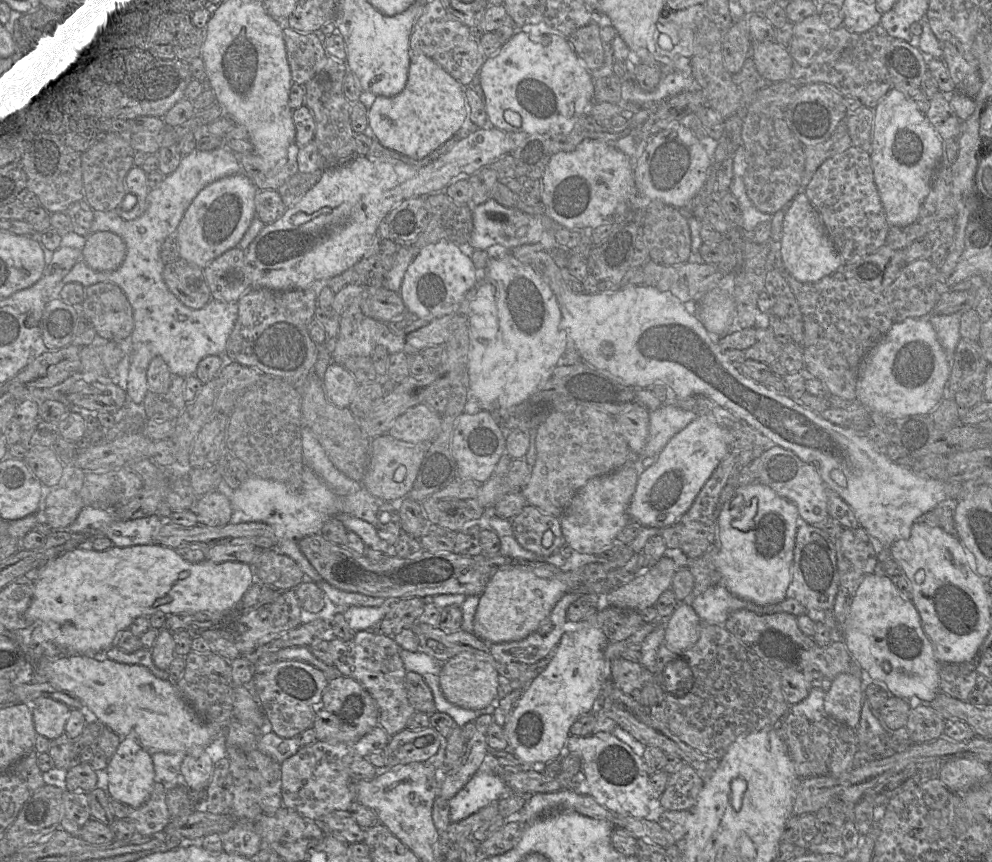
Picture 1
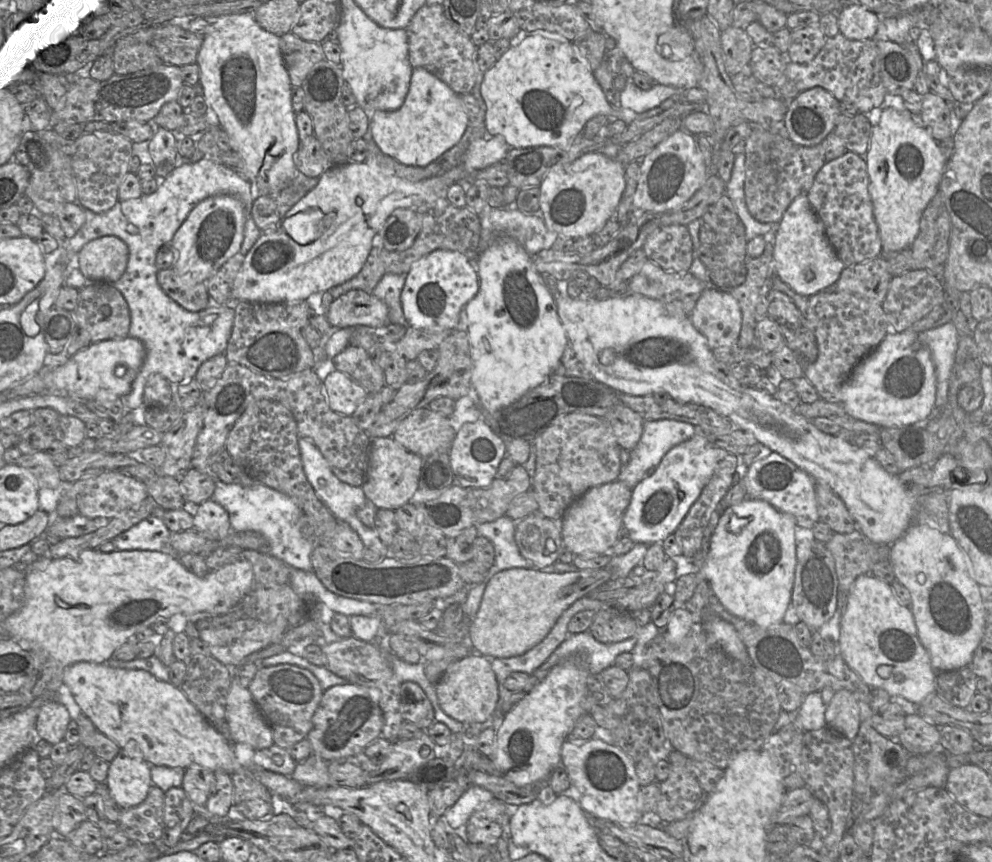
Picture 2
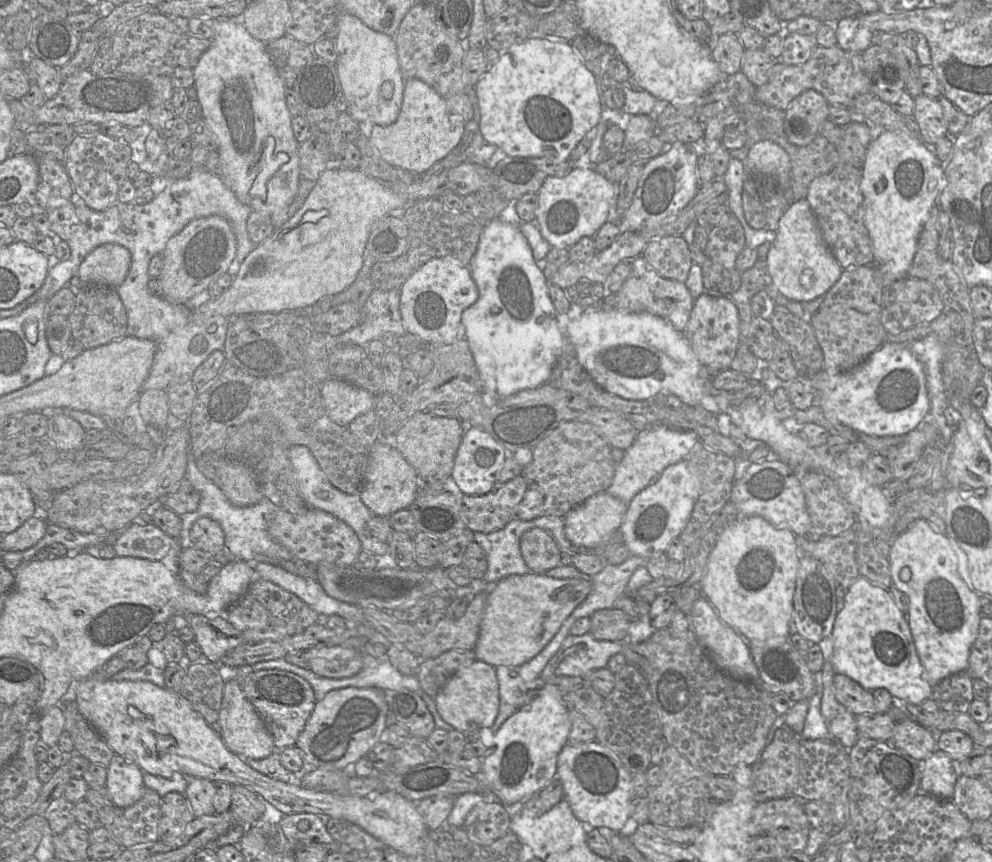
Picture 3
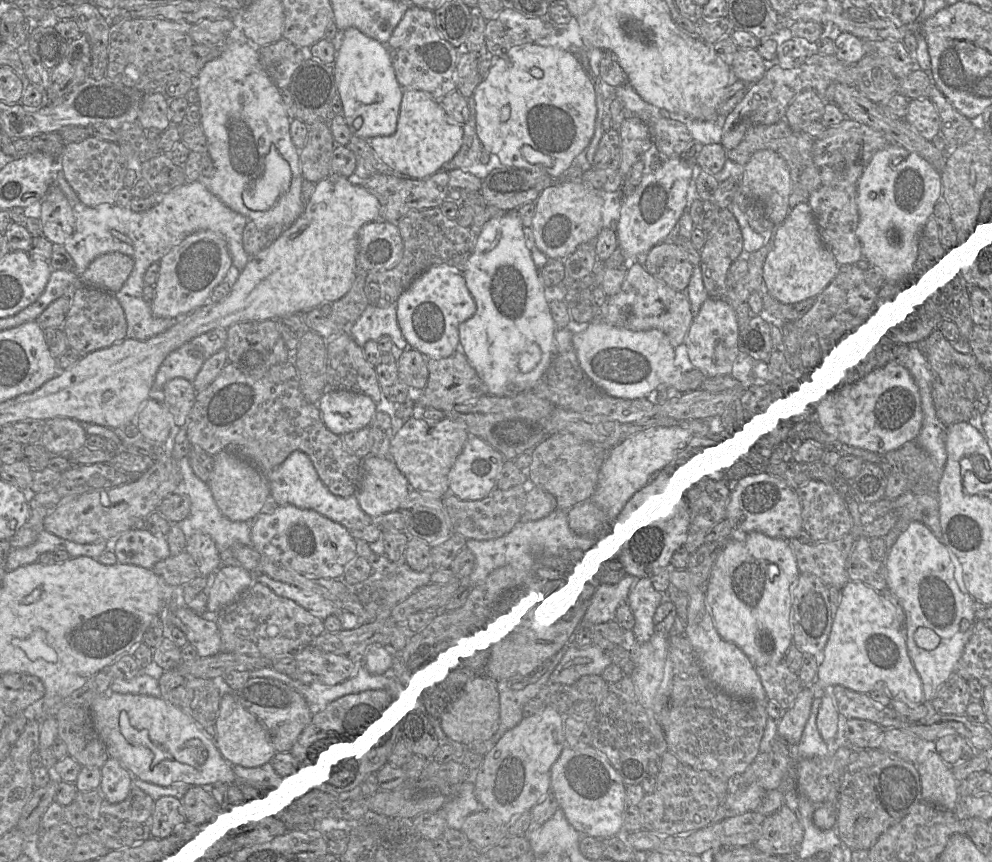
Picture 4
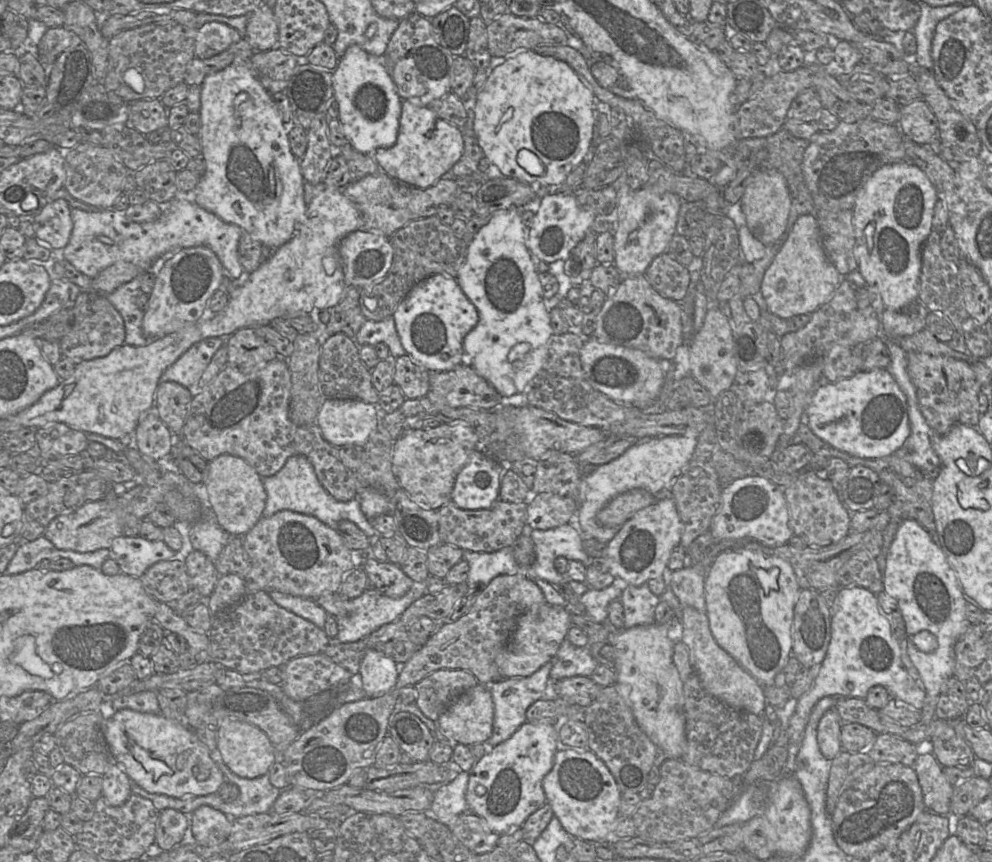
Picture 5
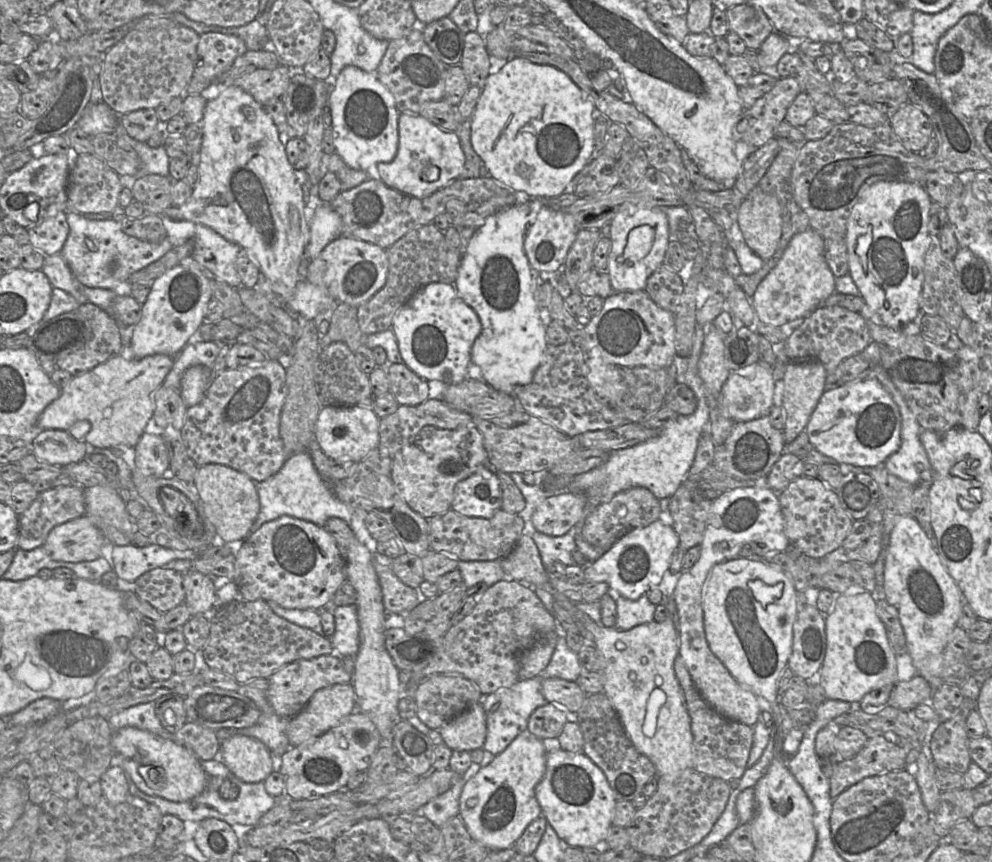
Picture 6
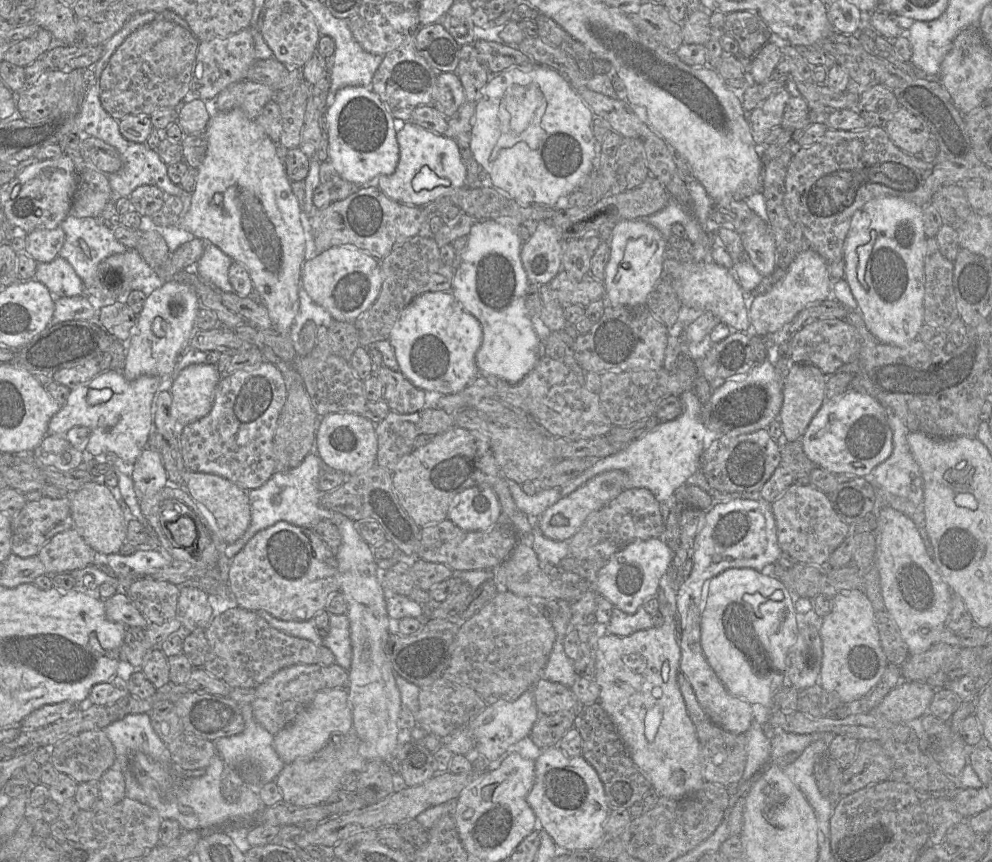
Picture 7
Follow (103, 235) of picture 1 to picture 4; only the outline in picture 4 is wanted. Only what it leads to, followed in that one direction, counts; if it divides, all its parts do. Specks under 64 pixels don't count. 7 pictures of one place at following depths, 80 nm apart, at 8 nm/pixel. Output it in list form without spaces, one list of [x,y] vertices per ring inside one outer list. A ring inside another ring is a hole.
[[[112,252],[94,259],[79,276],[80,283],[117,293],[129,278],[134,260],[125,254]]]

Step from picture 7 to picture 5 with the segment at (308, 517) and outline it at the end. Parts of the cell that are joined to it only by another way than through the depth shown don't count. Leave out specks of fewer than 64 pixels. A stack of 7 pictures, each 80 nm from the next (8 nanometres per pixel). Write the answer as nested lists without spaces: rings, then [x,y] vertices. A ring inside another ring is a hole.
[[[304,455],[291,456],[283,468],[275,475],[263,478],[263,486],[266,491],[266,507],[262,517],[268,518],[282,510],[309,515],[317,518],[328,527],[337,530],[341,520],[349,520],[356,524],[369,538],[378,539],[371,521],[361,510],[358,497],[350,501],[342,502],[333,498],[321,485],[315,473],[314,467]]]

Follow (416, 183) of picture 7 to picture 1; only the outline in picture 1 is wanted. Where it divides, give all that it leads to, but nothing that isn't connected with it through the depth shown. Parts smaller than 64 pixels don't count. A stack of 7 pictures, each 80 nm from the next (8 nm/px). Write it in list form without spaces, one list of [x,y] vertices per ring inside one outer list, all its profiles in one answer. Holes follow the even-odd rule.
[[[410,52],[404,89],[392,97],[376,96],[368,110],[368,125],[385,148],[421,160],[449,140],[462,126],[467,113],[464,89],[431,58]]]

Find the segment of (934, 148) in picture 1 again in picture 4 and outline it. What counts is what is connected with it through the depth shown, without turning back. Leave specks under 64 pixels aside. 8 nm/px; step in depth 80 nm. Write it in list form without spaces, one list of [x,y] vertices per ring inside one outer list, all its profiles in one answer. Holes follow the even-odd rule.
[[[889,143],[873,155],[857,183],[859,222],[856,233],[861,243],[862,254],[869,265],[879,269],[892,288],[902,288],[913,283],[920,237],[941,196],[941,181],[941,173],[921,156]]]

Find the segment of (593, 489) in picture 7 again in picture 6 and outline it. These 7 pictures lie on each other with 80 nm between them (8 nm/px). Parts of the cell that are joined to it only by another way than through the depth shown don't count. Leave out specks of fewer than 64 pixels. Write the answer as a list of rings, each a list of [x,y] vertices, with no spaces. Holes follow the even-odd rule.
[[[582,492],[555,493],[535,508],[532,524],[543,534],[562,536],[581,519],[585,505],[586,496]]]

